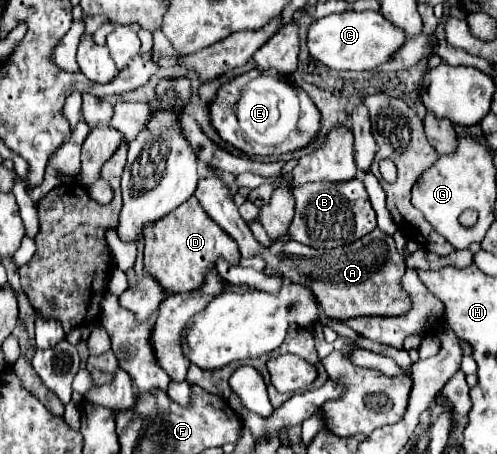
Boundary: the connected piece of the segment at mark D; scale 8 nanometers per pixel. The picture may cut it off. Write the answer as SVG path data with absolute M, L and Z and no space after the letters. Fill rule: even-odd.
M197 198L181 204L173 214L167 214L149 230L145 228L145 274L157 278L159 286L165 286L167 294L183 294L201 288L205 274L215 268L217 260L223 258L231 266L237 266L241 260L237 242L225 234L201 208Z

